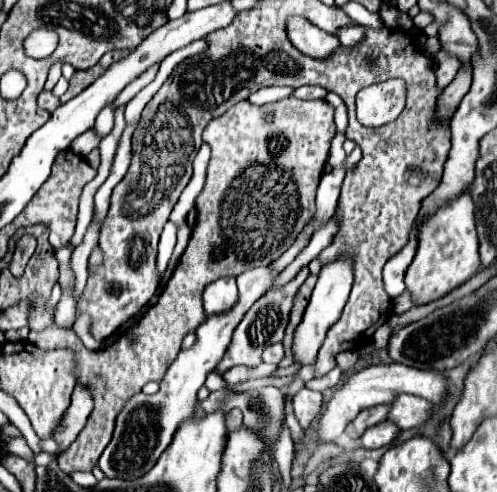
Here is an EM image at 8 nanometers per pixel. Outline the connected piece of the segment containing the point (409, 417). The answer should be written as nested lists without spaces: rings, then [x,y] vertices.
[[[399,396],[393,404],[391,404],[391,414],[389,420],[393,420],[399,428],[403,430],[411,430],[411,428],[419,428],[423,426],[433,414],[433,404],[427,402],[425,398],[417,398],[417,396]]]

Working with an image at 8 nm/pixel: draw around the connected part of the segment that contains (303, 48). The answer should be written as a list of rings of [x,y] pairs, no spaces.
[[[291,16],[287,20],[287,36],[299,52],[311,58],[331,56],[331,52],[339,48],[339,40],[333,34],[313,26],[307,18],[301,16]]]

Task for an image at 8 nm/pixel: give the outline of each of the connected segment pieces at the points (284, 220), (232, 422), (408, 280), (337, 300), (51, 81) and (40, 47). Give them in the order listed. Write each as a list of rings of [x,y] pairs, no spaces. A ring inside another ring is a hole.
[[[287,98],[279,102],[271,102],[265,106],[253,106],[247,100],[229,108],[223,116],[213,118],[205,132],[203,142],[211,146],[211,162],[207,168],[207,180],[201,194],[195,200],[197,222],[191,232],[189,246],[185,248],[181,262],[173,270],[165,290],[161,292],[155,306],[147,310],[147,314],[139,320],[139,324],[127,330],[111,348],[93,352],[81,346],[81,340],[73,330],[61,330],[59,326],[49,326],[43,332],[29,332],[29,342],[37,348],[69,348],[75,352],[75,380],[85,386],[93,394],[95,408],[87,420],[87,426],[81,430],[77,440],[69,446],[67,452],[59,456],[59,468],[65,474],[75,470],[87,470],[97,464],[105,446],[111,442],[115,418],[127,404],[127,400],[141,392],[141,388],[151,380],[161,380],[167,368],[173,364],[181,350],[181,342],[189,332],[195,332],[197,326],[205,322],[201,294],[207,284],[223,278],[223,276],[239,276],[245,270],[255,266],[267,266],[271,260],[281,256],[297,238],[297,234],[305,228],[305,224],[315,216],[315,192],[323,174],[323,168],[329,158],[331,140],[335,136],[333,122],[333,106],[325,100],[299,100]],[[271,114],[273,120],[265,122],[265,116]]]
[[[231,410],[225,414],[225,426],[227,426],[227,436],[233,432],[233,430],[239,430],[241,428],[241,412],[237,410]]]
[[[463,192],[463,196],[455,202],[455,208],[441,208],[437,216],[433,216],[421,226],[421,244],[405,276],[405,286],[411,294],[413,304],[421,306],[435,302],[479,272],[481,260],[477,252],[479,240],[475,232],[473,210],[475,206],[469,192]]]
[[[341,256],[339,260],[335,260],[335,262],[321,268],[317,286],[313,290],[313,296],[311,296],[307,308],[305,308],[303,320],[301,320],[301,324],[297,326],[297,330],[293,334],[293,360],[295,360],[295,364],[299,364],[299,366],[315,364],[317,352],[323,346],[327,330],[339,320],[339,316],[343,312],[343,306],[349,298],[351,284],[353,284],[353,270],[351,268],[353,268],[351,256]]]
[[[57,60],[57,62],[51,66],[49,78],[47,78],[47,82],[45,82],[45,90],[53,90],[53,86],[57,84],[57,80],[61,78],[61,66],[63,66],[61,60]]]
[[[38,28],[25,38],[23,46],[31,58],[45,58],[57,48],[59,36],[53,28]]]

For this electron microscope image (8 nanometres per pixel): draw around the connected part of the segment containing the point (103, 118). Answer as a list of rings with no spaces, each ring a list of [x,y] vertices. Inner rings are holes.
[[[109,104],[109,106],[103,108],[101,114],[97,116],[93,130],[95,130],[95,134],[97,134],[99,138],[105,138],[105,136],[111,132],[111,128],[113,128],[113,108],[111,108],[111,104]]]

